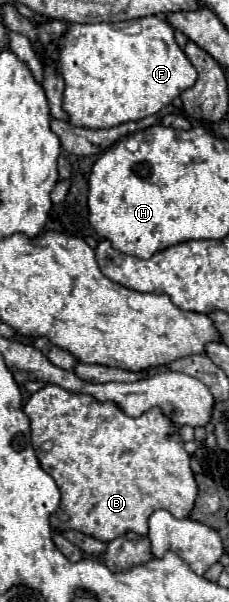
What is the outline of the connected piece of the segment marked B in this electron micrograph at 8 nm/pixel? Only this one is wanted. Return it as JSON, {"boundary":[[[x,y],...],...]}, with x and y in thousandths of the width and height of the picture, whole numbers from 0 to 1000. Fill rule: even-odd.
{"boundary":[[[197,640],[135,656],[100,683],[135,699],[135,739],[162,762],[188,782],[240,796],[266,816],[266,846],[301,859],[293,865],[223,862],[231,879],[328,879],[441,899],[493,899],[555,882],[642,889],[642,862],[686,846],[721,846],[773,862],[825,859],[860,829],[825,752],[694,676],[651,679],[616,693],[555,693],[502,669],[432,669],[389,656],[301,653],[258,640]]]}

